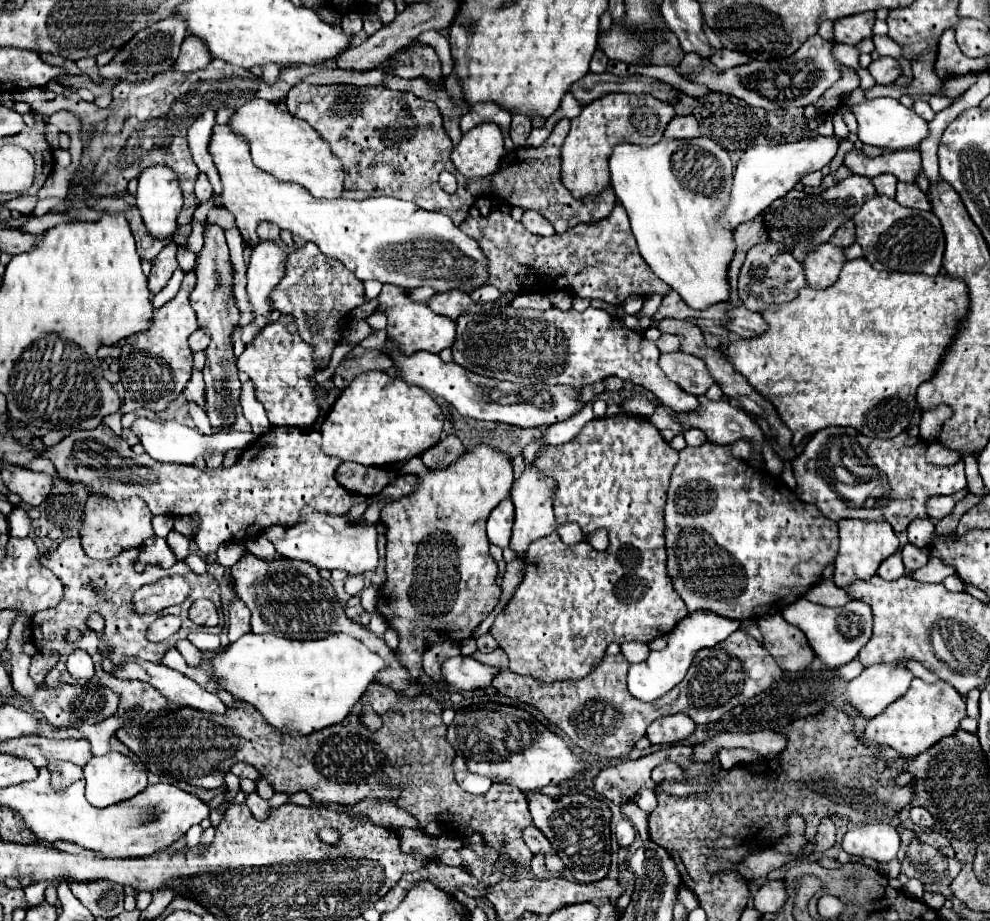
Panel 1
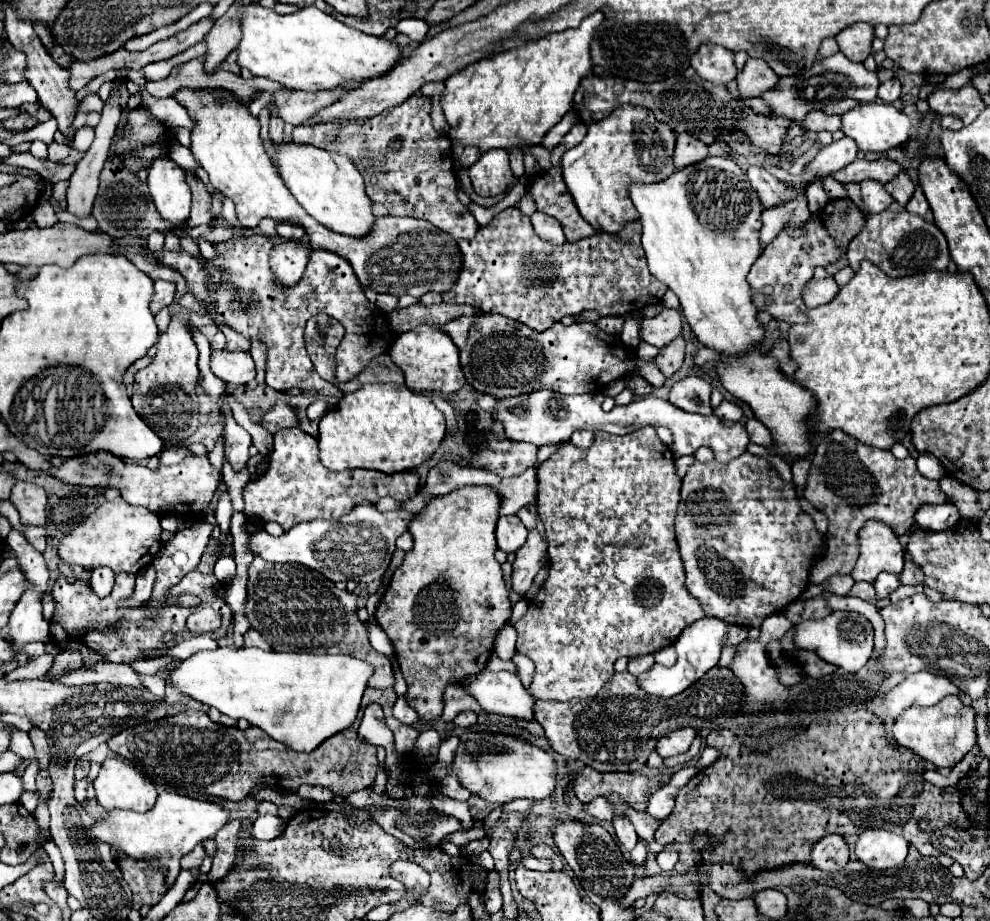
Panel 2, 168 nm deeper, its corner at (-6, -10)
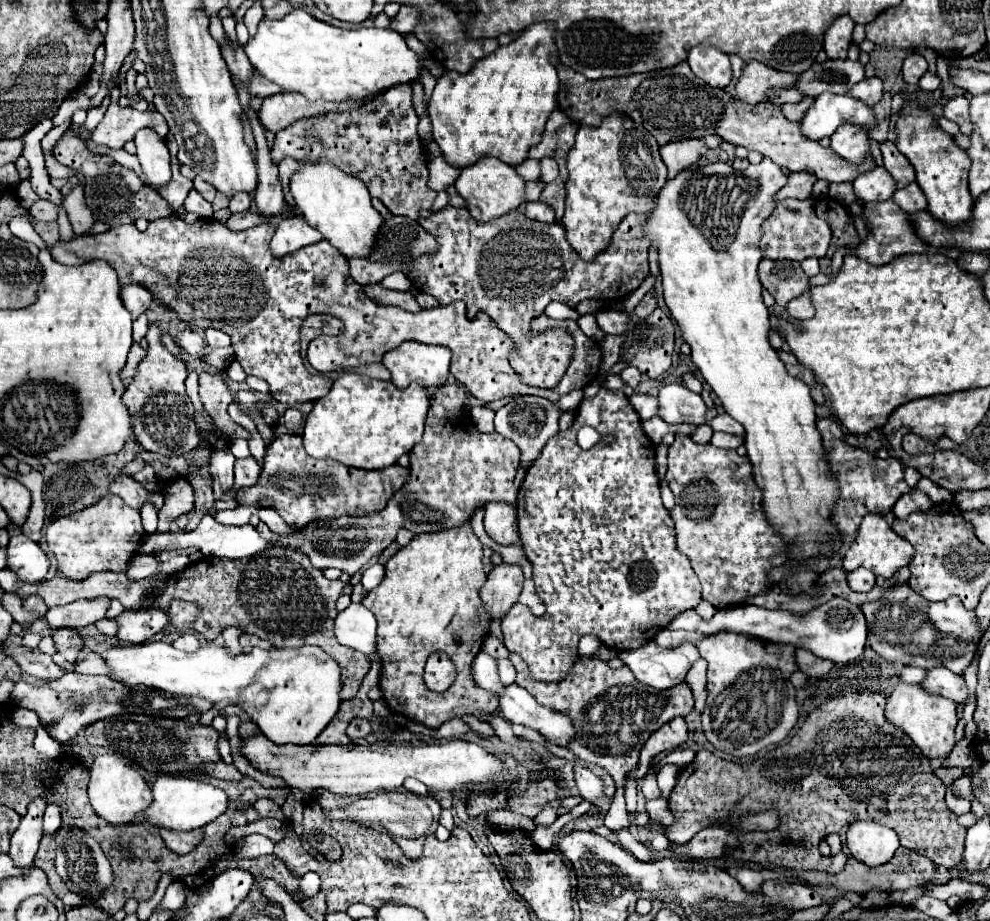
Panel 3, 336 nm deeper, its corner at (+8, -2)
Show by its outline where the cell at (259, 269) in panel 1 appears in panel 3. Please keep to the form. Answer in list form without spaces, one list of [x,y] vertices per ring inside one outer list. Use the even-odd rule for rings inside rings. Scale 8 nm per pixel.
[[[296,215],[296,217],[284,217],[278,223],[276,235],[270,241],[270,249],[274,251],[274,255],[284,257],[304,245],[318,241],[322,241],[322,235],[314,227],[310,227],[306,219],[300,219],[300,215]]]

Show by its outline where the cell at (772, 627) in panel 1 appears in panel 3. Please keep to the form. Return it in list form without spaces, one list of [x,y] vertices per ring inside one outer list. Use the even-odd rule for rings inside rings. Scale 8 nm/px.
[[[798,649],[796,651],[796,661],[798,661],[800,671],[804,671],[810,677],[824,677],[834,665],[832,661],[826,661],[826,659],[820,659],[820,657],[812,655],[808,649]]]

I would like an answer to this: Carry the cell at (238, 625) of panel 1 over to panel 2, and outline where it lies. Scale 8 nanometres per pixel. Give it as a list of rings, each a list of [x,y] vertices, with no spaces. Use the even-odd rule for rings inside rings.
[[[250,629],[246,635],[244,635],[244,645],[246,647],[260,647],[260,649],[270,649],[270,645],[266,643],[266,639],[262,639],[260,633],[256,633],[254,629]]]

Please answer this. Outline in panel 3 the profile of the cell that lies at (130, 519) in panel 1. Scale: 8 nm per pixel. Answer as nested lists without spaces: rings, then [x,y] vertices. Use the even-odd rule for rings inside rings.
[[[108,495],[94,507],[76,511],[74,515],[60,517],[50,523],[46,543],[58,559],[58,573],[72,581],[84,581],[92,573],[126,571],[142,533],[140,511],[128,507],[118,495]]]

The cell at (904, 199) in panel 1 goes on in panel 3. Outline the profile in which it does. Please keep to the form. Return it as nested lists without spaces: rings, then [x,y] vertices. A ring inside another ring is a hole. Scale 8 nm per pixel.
[[[910,183],[904,189],[898,189],[892,197],[892,201],[906,213],[916,213],[926,209],[926,195],[918,187],[918,183]]]

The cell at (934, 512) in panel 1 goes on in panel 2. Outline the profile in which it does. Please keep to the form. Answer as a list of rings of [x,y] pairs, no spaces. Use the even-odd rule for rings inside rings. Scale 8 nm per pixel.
[[[952,503],[944,505],[924,505],[916,513],[916,525],[924,531],[946,531],[956,525],[960,511]]]

